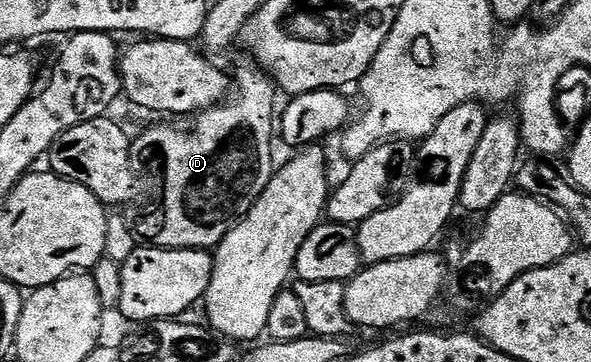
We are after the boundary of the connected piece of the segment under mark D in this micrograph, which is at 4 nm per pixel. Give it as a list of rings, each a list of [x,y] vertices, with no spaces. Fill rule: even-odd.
[[[252,67],[242,68],[236,79],[234,75],[234,93],[229,94],[223,103],[191,116],[187,122],[164,121],[161,127],[152,127],[137,139],[135,136],[137,148],[156,147],[156,163],[161,167],[161,187],[156,200],[146,204],[144,215],[138,216],[132,223],[132,231],[143,246],[162,247],[165,251],[214,249],[260,200],[261,193],[274,174],[272,135],[274,139],[278,88],[263,70]]]

